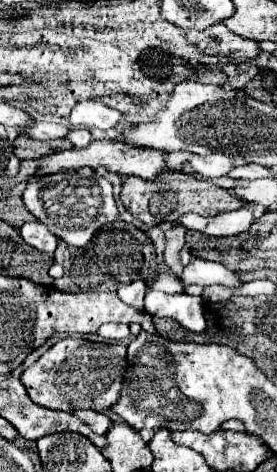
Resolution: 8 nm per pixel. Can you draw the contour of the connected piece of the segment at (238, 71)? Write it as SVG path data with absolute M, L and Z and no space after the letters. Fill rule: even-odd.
M228 63L224 65L224 73L228 75L228 85L234 89L244 89L244 85L258 75L258 67L250 63Z

